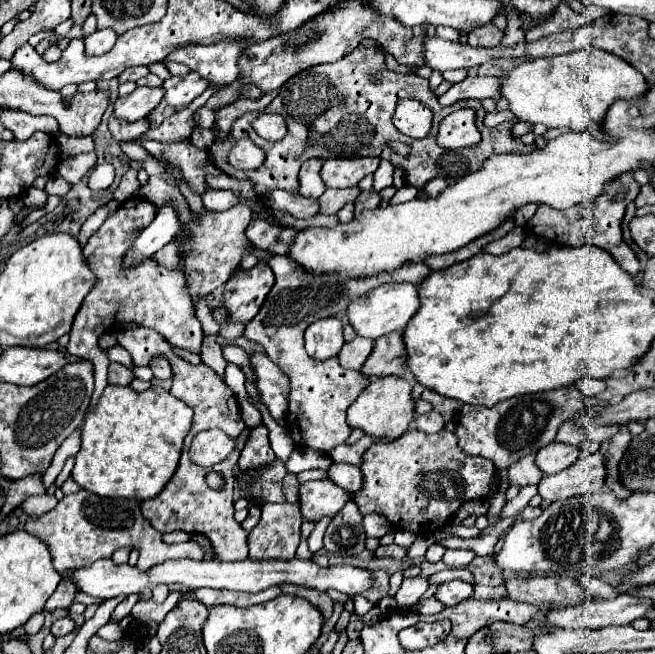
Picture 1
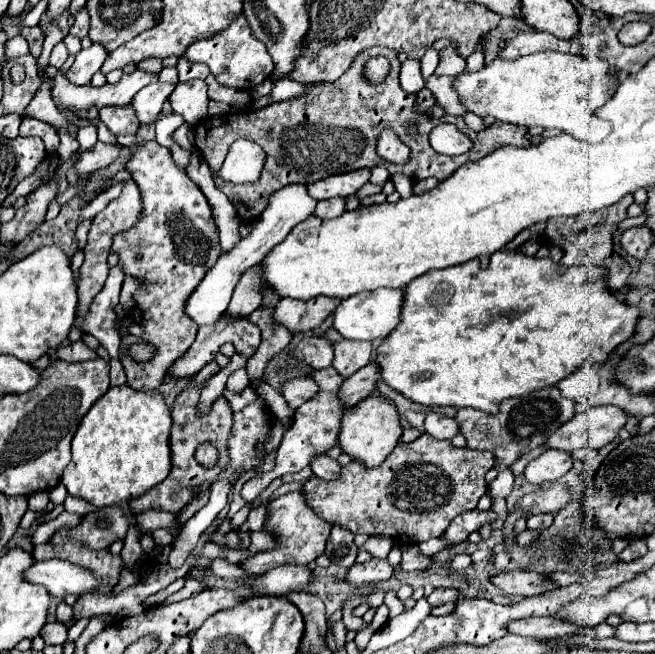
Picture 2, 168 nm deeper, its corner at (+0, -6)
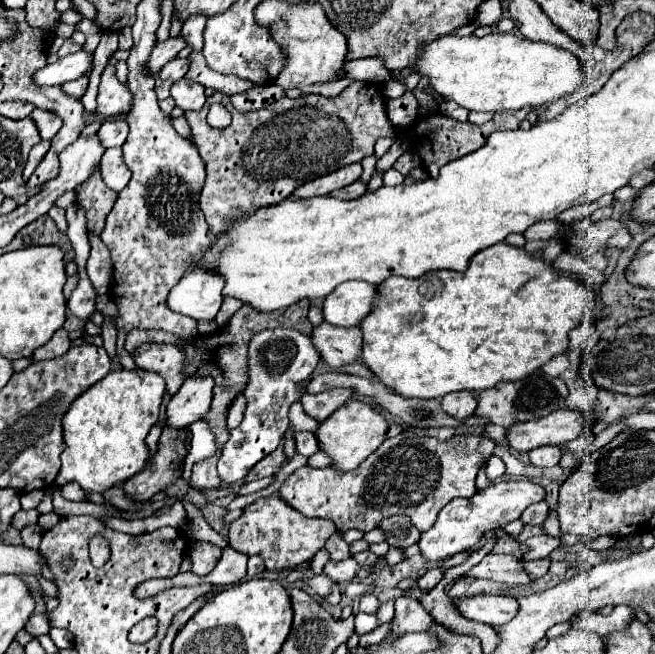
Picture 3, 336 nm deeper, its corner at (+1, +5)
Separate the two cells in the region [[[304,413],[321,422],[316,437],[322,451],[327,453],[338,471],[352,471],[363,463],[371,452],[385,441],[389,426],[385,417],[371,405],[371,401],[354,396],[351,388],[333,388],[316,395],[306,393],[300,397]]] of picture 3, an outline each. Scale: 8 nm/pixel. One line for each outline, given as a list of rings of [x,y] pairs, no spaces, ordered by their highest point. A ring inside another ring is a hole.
[[[337,387],[329,391],[324,391],[323,393],[316,393],[316,395],[305,392],[305,394],[300,397],[300,400],[304,413],[322,422],[353,396],[354,391],[352,391],[351,388]]]
[[[353,396],[321,422],[316,437],[322,451],[331,457],[332,464],[338,471],[352,471],[388,438],[387,430],[390,425],[385,420],[385,417],[372,407],[371,401]]]

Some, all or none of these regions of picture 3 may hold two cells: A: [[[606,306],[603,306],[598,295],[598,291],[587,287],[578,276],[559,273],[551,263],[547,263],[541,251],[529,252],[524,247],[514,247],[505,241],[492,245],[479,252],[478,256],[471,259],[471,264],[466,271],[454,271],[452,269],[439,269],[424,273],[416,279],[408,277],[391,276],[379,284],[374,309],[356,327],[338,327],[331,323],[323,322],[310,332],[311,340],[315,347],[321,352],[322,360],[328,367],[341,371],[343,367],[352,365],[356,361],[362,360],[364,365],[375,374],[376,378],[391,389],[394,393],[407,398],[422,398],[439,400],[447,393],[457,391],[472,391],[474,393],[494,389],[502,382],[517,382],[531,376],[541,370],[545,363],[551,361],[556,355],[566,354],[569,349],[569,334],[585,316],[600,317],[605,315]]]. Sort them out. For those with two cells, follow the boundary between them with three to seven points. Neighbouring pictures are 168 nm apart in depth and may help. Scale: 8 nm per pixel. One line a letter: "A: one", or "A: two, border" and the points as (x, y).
A: two, border (358, 326), (362, 340), (361, 359)

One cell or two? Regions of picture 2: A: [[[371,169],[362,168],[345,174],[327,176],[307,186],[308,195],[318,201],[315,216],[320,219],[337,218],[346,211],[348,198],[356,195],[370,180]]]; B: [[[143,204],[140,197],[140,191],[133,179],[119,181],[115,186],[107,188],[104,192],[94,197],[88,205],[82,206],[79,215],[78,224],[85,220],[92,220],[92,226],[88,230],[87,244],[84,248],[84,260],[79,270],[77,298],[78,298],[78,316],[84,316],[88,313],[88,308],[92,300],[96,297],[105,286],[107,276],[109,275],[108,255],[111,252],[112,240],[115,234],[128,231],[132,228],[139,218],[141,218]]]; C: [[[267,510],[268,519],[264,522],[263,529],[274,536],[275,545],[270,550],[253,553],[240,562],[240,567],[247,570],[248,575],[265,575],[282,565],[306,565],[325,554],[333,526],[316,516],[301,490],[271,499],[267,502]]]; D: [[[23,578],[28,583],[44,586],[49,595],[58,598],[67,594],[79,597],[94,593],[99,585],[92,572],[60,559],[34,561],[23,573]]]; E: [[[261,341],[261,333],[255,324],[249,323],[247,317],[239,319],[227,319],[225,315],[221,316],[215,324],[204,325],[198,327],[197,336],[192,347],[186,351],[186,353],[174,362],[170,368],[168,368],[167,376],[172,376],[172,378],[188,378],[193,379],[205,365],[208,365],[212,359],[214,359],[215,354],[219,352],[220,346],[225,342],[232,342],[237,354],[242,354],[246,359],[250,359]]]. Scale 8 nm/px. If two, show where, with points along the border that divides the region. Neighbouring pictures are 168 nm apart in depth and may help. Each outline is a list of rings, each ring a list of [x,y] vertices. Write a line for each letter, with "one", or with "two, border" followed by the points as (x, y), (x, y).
A: two, border (347, 198), (334, 196), (318, 201)
B: two, border (123, 181), (119, 193), (93, 218)
C: one
D: one
E: one

